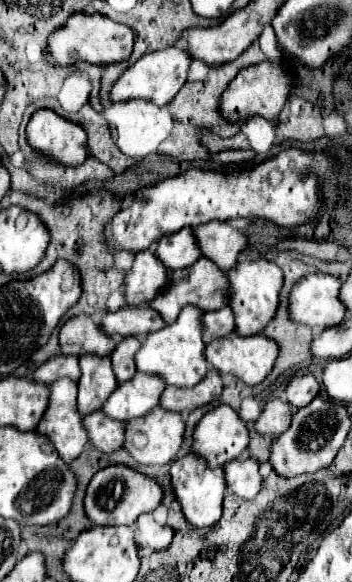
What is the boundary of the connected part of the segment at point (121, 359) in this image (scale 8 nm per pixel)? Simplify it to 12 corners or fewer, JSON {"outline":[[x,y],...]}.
{"outline":[[123,338],[111,354],[119,384],[137,374],[139,338]]}

